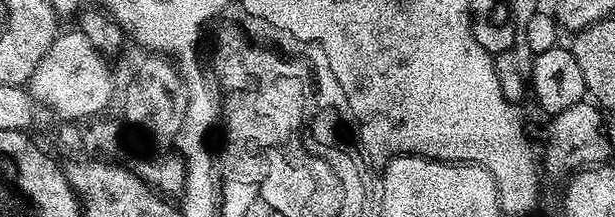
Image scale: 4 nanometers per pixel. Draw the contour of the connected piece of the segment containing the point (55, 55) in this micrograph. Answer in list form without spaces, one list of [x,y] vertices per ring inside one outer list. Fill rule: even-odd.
[[[72,31],[60,32],[51,45],[50,51],[33,71],[29,88],[31,94],[43,105],[43,108],[55,113],[67,123],[79,123],[94,118],[111,101],[115,93],[115,77],[111,74],[111,65],[106,56],[89,43],[84,33]]]

